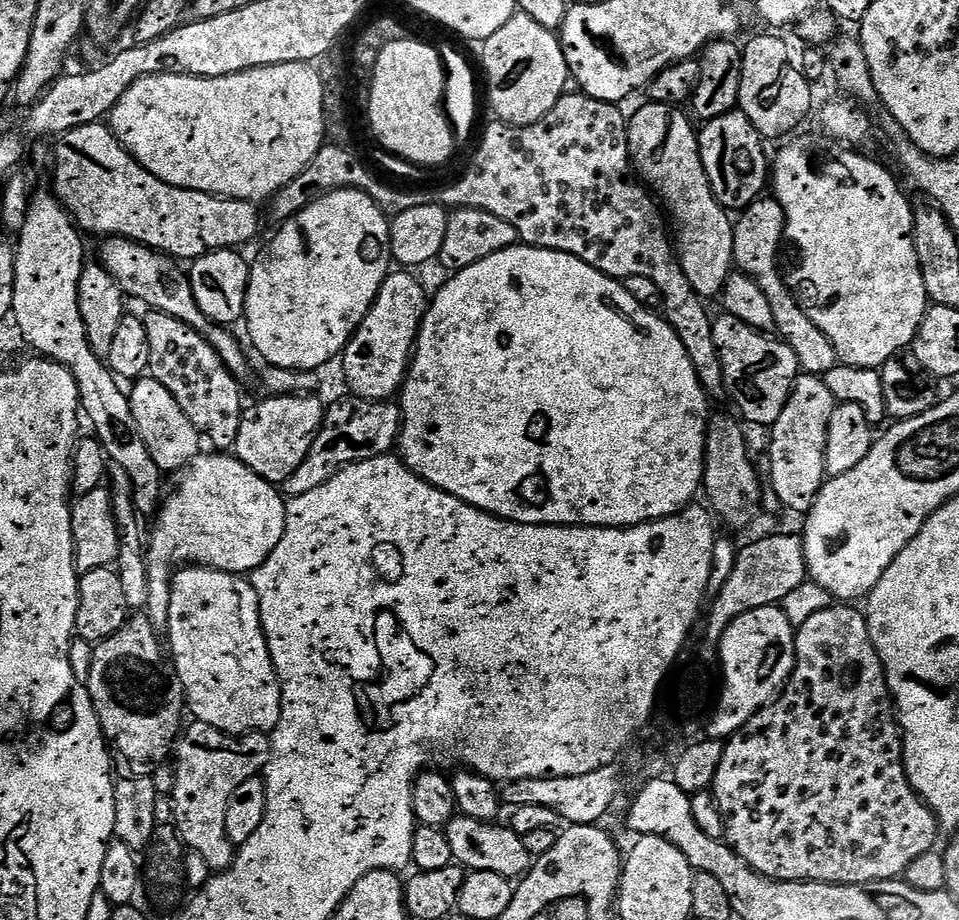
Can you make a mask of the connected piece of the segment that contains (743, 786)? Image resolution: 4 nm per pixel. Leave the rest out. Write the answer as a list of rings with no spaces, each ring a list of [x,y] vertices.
[[[831,606],[806,618],[796,628],[796,669],[780,695],[760,709],[740,729],[729,736],[723,745],[721,764],[718,766],[710,791],[724,819],[726,843],[760,876],[771,880],[813,880],[823,884],[869,884],[879,880],[903,877],[904,871],[918,858],[918,854],[933,851],[936,845],[938,821],[935,812],[912,789],[904,769],[904,742],[898,717],[892,703],[892,693],[884,677],[884,667],[872,645],[868,618],[856,606]]]

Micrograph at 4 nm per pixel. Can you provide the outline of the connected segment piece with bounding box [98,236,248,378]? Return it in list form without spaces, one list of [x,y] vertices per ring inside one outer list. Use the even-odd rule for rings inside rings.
[[[114,236],[103,241],[100,248],[99,263],[118,281],[129,297],[137,296],[149,309],[165,312],[182,322],[186,322],[201,332],[208,339],[210,346],[218,350],[222,362],[232,371],[233,376],[244,378],[248,372],[248,356],[240,345],[238,337],[223,324],[216,324],[202,314],[198,302],[192,293],[192,282],[187,271],[184,272],[179,263],[163,252],[156,252],[144,244],[136,244],[132,240],[125,240],[123,236]]]

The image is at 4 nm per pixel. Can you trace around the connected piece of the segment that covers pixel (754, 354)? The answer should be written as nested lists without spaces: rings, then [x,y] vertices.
[[[717,315],[713,319],[712,329],[714,346],[718,346],[724,371],[724,386],[730,400],[732,396],[733,402],[740,407],[739,415],[752,424],[775,424],[790,398],[796,377],[801,375],[800,363],[794,350],[784,339],[759,332],[737,316]]]

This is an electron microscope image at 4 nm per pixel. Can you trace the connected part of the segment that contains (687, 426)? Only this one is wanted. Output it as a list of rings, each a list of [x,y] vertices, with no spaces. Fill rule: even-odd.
[[[523,242],[517,243],[515,248],[507,248],[498,254],[490,254],[490,258],[482,258],[482,262],[474,262],[466,270],[452,274],[441,286],[436,296],[431,297],[428,313],[420,324],[420,336],[416,340],[416,351],[412,362],[408,366],[408,376],[404,379],[404,386],[398,396],[398,403],[402,413],[400,425],[400,438],[398,441],[398,455],[411,472],[418,474],[426,482],[430,482],[435,488],[443,492],[449,492],[457,496],[462,502],[466,502],[475,508],[481,508],[483,512],[489,512],[491,516],[498,516],[502,520],[513,520],[519,524],[563,524],[565,526],[587,526],[589,528],[632,528],[635,524],[645,524],[651,520],[661,520],[667,516],[673,516],[689,507],[696,496],[696,491],[701,491],[704,482],[704,447],[708,437],[708,412],[709,397],[704,387],[698,382],[698,374],[690,362],[690,354],[686,354],[686,346],[678,338],[663,315],[652,313],[653,309],[641,306],[636,299],[624,289],[623,283],[614,276],[607,276],[598,271],[594,266],[582,262],[578,257],[565,252],[555,252],[545,248],[531,248]]]

